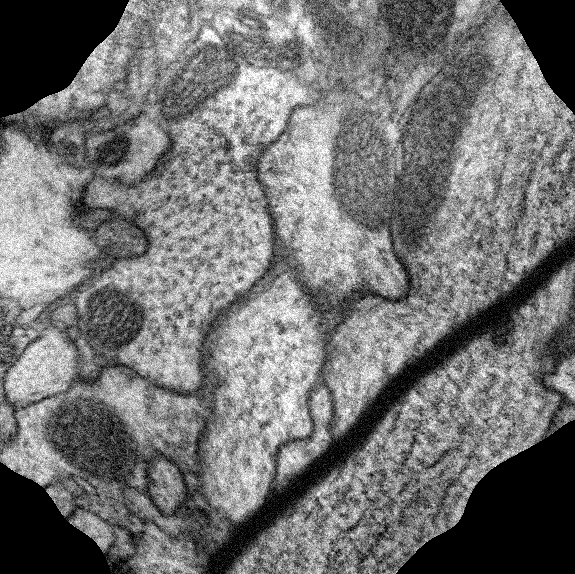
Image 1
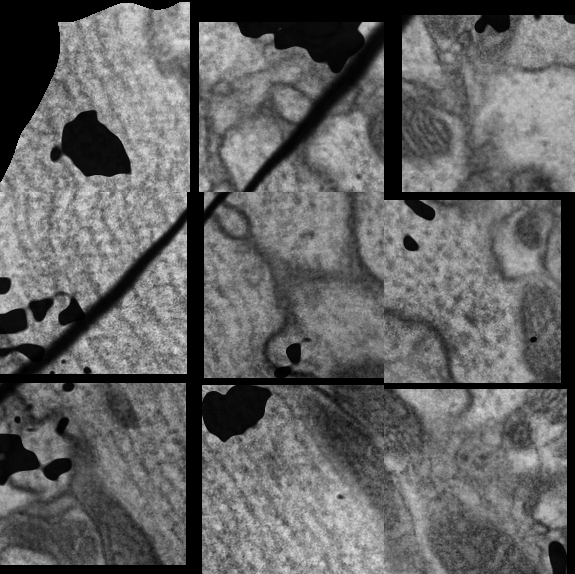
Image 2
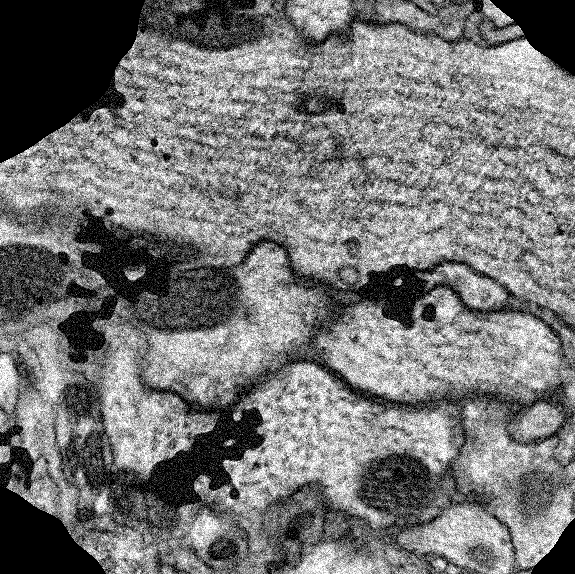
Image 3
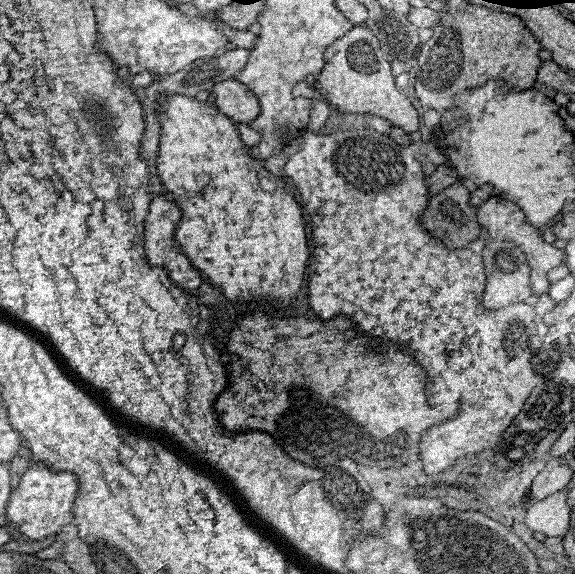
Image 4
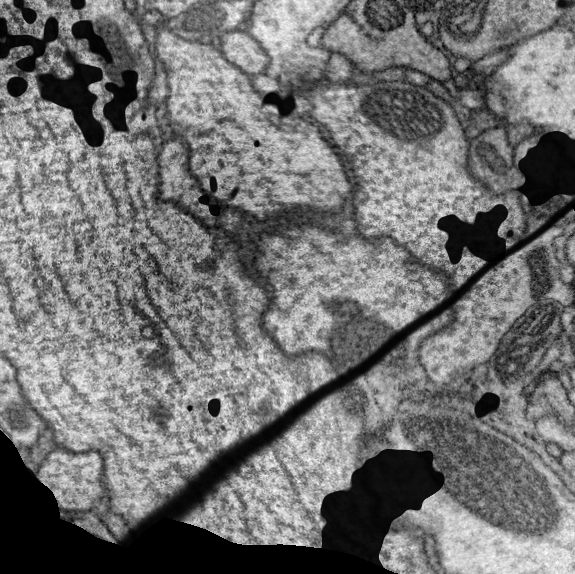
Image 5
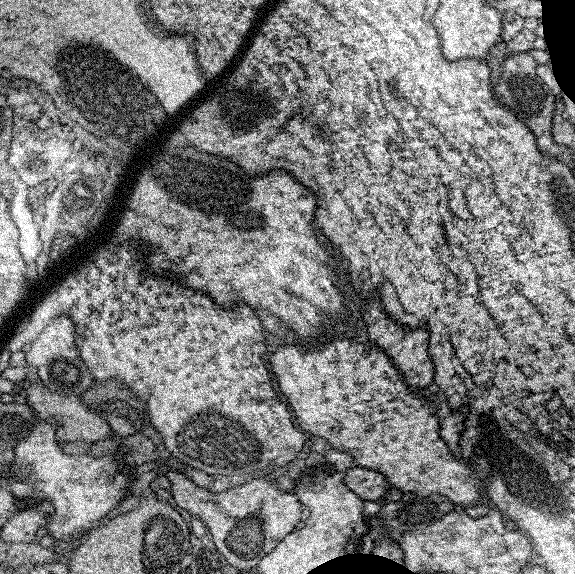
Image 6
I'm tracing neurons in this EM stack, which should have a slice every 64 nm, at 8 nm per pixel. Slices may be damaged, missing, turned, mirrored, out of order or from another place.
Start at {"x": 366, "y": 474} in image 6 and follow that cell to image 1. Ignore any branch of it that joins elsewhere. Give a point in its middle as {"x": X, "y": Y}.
{"x": 168, "y": 484}

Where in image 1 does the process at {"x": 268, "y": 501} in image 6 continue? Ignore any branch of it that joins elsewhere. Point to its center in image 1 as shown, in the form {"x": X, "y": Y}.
{"x": 46, "y": 366}

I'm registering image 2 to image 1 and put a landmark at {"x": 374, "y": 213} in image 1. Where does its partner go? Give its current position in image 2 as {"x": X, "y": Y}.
{"x": 353, "y": 395}

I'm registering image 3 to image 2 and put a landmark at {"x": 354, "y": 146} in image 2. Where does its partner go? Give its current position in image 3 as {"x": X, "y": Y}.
{"x": 420, "y": 444}

